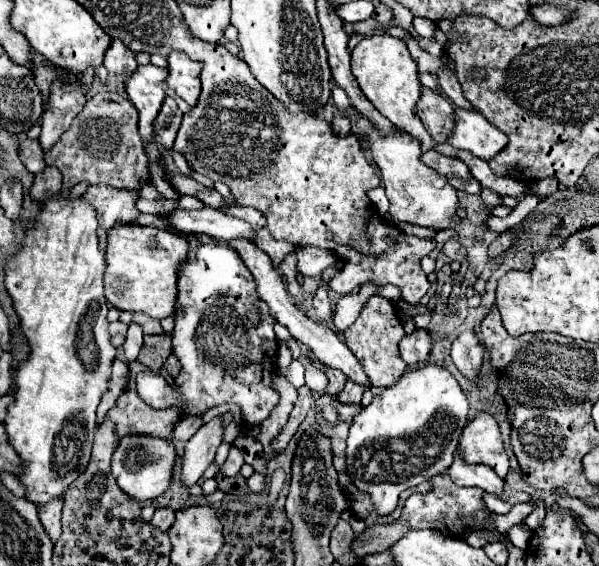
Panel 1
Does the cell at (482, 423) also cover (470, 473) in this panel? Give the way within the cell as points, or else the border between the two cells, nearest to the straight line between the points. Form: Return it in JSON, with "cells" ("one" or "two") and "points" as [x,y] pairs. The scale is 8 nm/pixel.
{"cells":"two","points":[[458,451],[461,458],[467,464],[485,464],[485,466],[492,468],[497,476],[504,479]]}

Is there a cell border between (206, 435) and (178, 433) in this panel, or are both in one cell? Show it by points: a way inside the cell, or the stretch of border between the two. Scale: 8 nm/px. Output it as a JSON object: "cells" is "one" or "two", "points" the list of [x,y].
{"cells":"two","points":[[186,442],[189,441],[197,433],[197,430],[199,430],[201,426],[204,426],[204,423]]}

